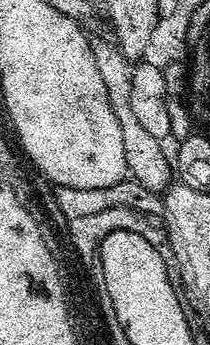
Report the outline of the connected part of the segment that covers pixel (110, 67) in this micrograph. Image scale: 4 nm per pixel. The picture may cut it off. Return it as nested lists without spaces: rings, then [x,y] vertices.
[[[92,39],[91,53],[97,62],[97,74],[101,74],[101,82],[105,82],[107,87],[109,106],[117,114],[117,122],[121,126],[121,143],[125,145],[125,162],[130,179],[141,182],[141,186],[162,194],[173,183],[172,161],[163,153],[164,145],[157,138],[153,138],[153,134],[148,134],[133,114],[133,105],[129,102],[133,87],[132,61],[123,57],[118,47],[110,39],[107,40]]]

